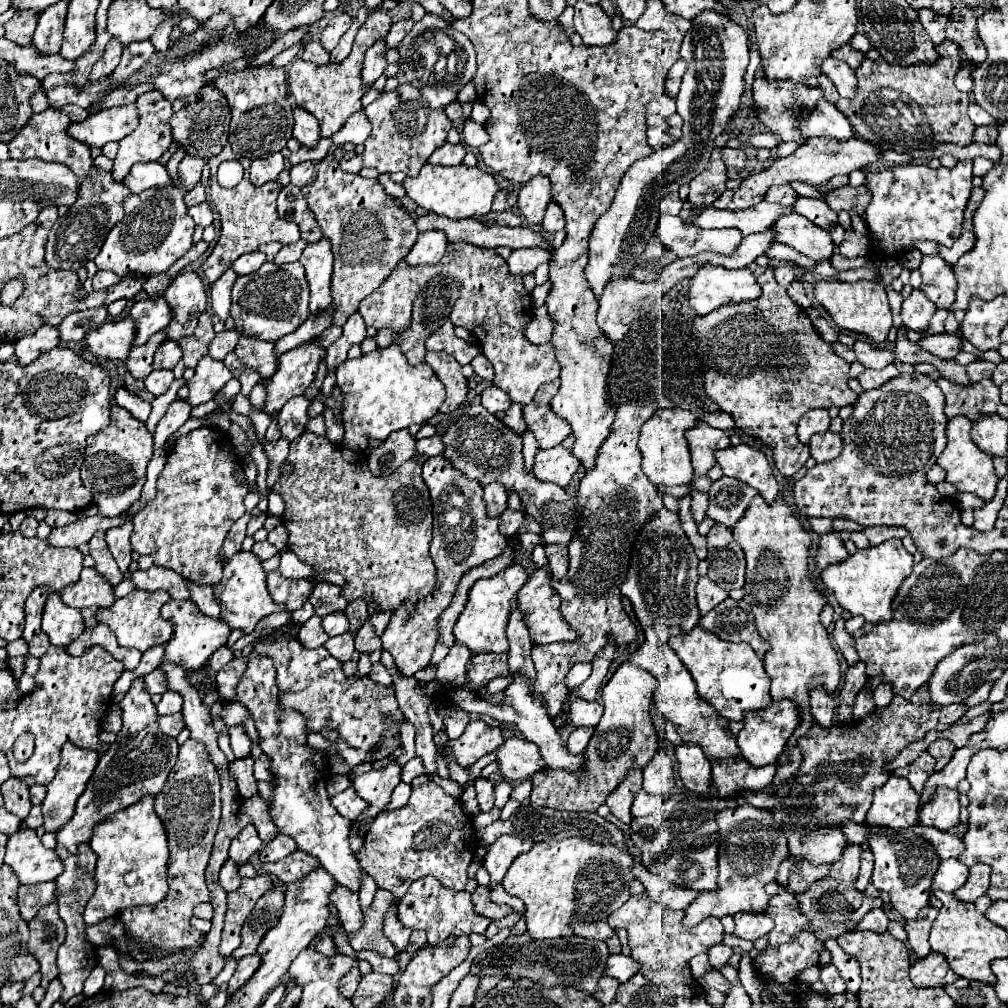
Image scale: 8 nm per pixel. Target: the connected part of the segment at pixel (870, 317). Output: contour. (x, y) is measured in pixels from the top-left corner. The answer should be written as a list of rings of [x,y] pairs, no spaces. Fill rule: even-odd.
[[[820,280],[814,288],[818,304],[832,316],[838,328],[866,334],[876,344],[884,344],[888,330],[892,328],[892,314],[886,298],[886,290],[878,282],[840,282],[840,280]]]

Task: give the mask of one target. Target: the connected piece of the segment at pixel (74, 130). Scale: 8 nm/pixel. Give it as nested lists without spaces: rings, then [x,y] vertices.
[[[128,104],[122,108],[100,110],[82,122],[70,124],[66,132],[78,142],[102,148],[106,142],[122,140],[136,126],[138,126],[138,110],[134,104]]]

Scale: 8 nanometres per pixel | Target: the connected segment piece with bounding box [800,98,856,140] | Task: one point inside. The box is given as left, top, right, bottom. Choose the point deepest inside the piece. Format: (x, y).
(826, 120)

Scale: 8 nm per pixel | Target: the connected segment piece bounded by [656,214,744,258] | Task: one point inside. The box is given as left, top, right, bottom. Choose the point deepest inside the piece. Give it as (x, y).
(684, 240)

